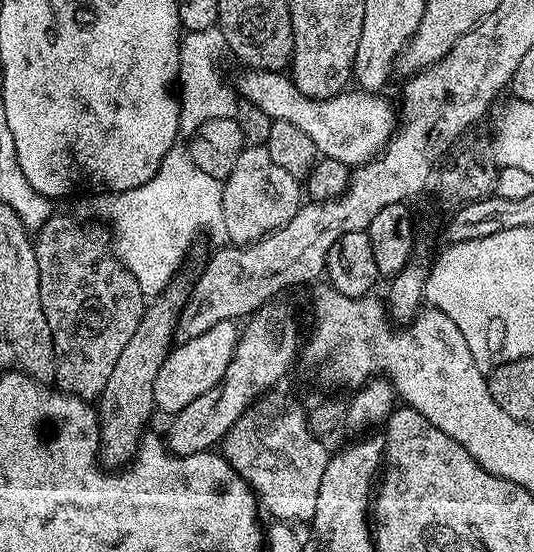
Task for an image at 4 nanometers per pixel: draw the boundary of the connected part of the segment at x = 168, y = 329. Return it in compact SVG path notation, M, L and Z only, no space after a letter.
M174 278L146 306L139 329L135 329L131 341L123 345L123 353L119 353L119 361L115 361L115 370L111 372L111 377L107 377L107 385L103 385L101 396L95 400L101 438L99 462L106 469L117 469L128 464L137 453L141 436L146 434L148 427L145 426L149 418L155 415L155 377L159 377L159 369L170 353L177 331L177 318L187 301L191 286L188 278L181 278Z

